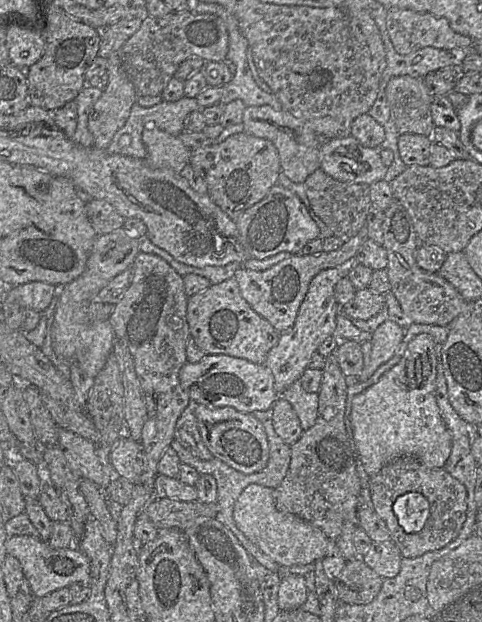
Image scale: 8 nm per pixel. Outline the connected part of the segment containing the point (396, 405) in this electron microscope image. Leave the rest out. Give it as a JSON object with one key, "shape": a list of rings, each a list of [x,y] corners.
{"shape":[[[429,334],[417,336],[401,362],[377,384],[356,395],[351,424],[355,450],[369,477],[391,461],[411,456],[428,468],[444,468],[452,449],[452,436],[436,401],[436,341]]]}

